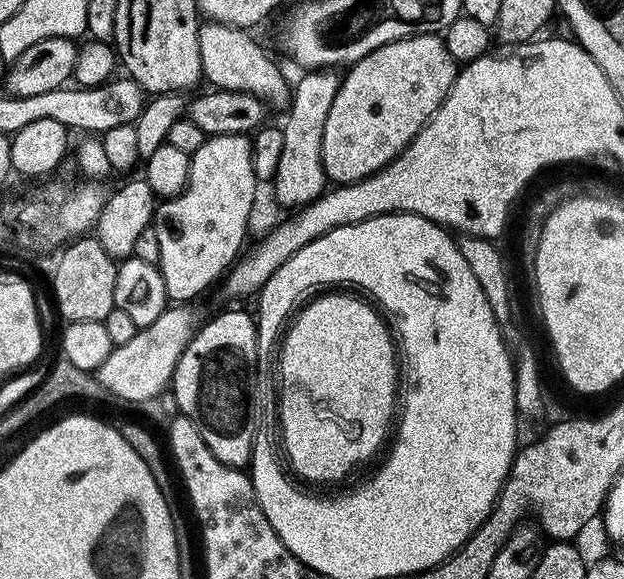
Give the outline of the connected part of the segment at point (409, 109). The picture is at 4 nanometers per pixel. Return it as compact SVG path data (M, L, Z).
M411 34L409 38L384 44L353 63L341 75L336 100L332 100L328 121L324 123L322 163L327 179L334 184L358 182L361 178L367 178L369 174L385 168L405 150L406 145L441 108L458 71L454 57L450 55L445 41L438 34Z

